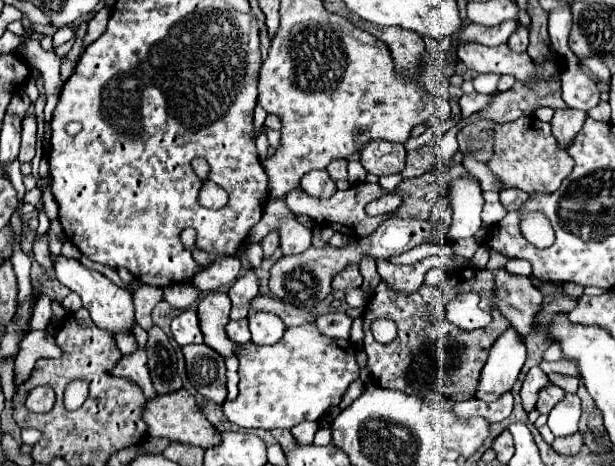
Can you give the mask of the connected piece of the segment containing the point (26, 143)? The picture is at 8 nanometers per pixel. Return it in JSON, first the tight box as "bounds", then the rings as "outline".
{"bounds":[19,116,37,162],"outline":[[[25,116],[23,118],[23,130],[21,130],[21,154],[19,162],[31,162],[35,156],[35,142],[37,142],[37,120],[35,116]]]}

